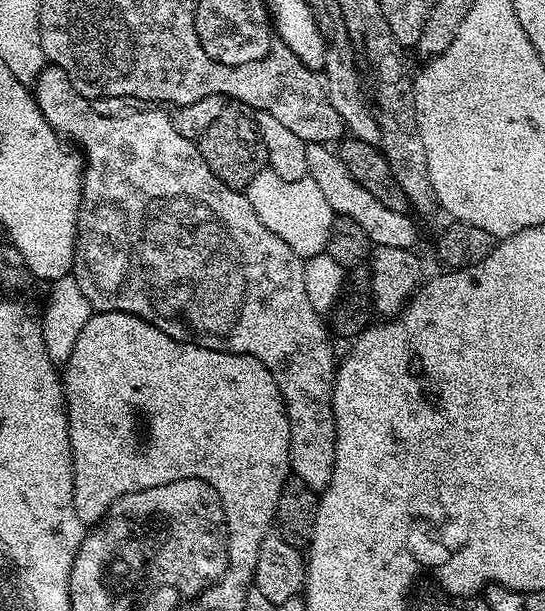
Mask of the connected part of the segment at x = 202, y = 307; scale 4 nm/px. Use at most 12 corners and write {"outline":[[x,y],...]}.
{"outline":[[163,109],[80,143],[73,276],[96,312],[255,355],[290,474],[333,477],[337,355],[304,260]]}

